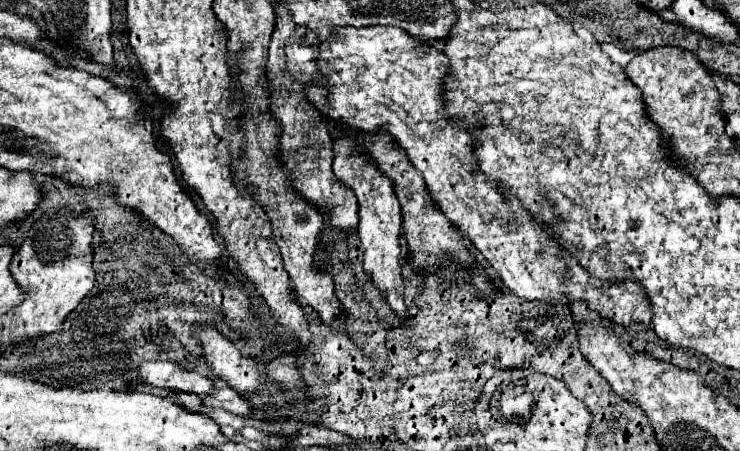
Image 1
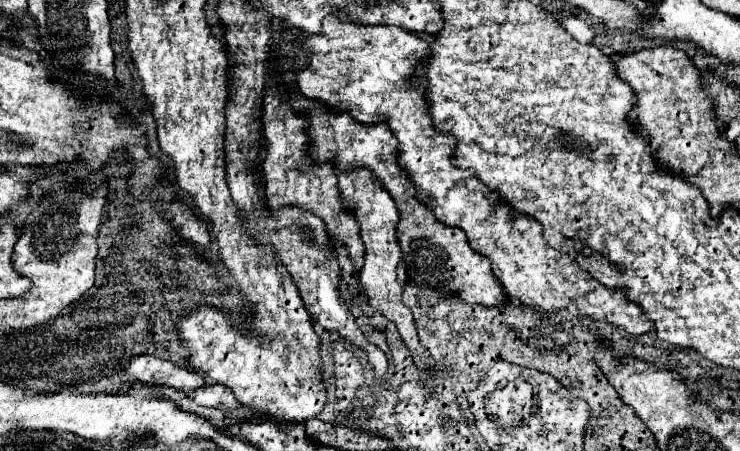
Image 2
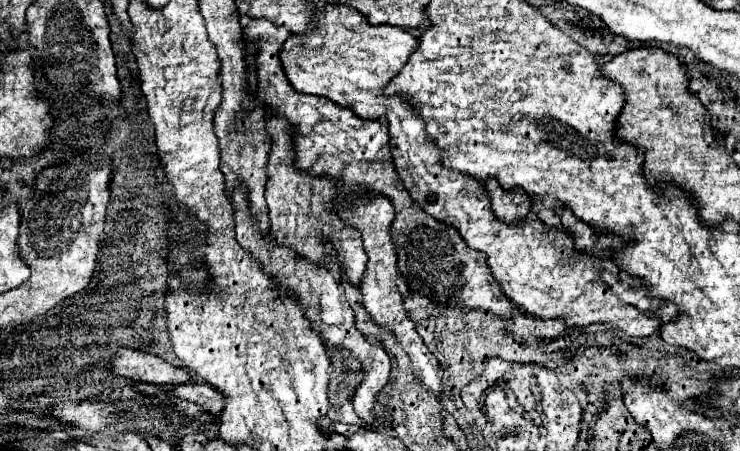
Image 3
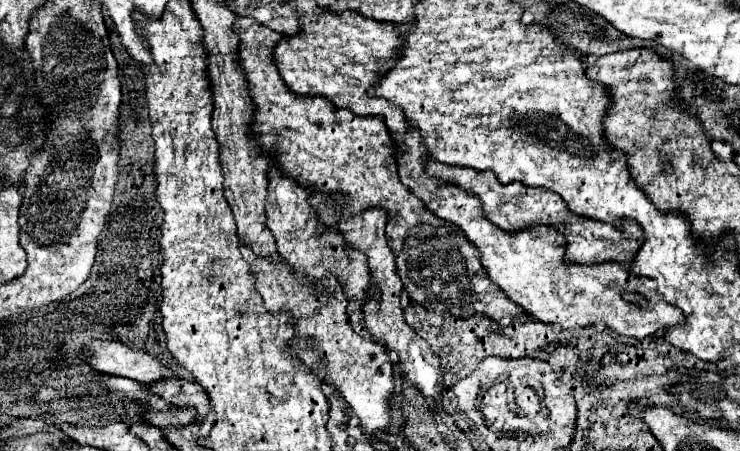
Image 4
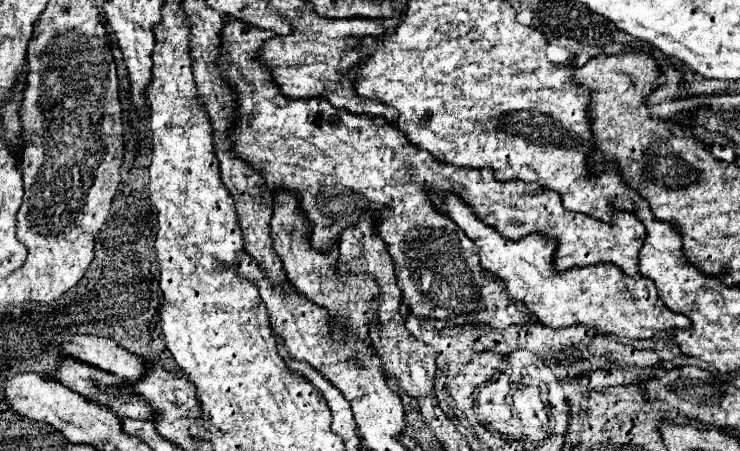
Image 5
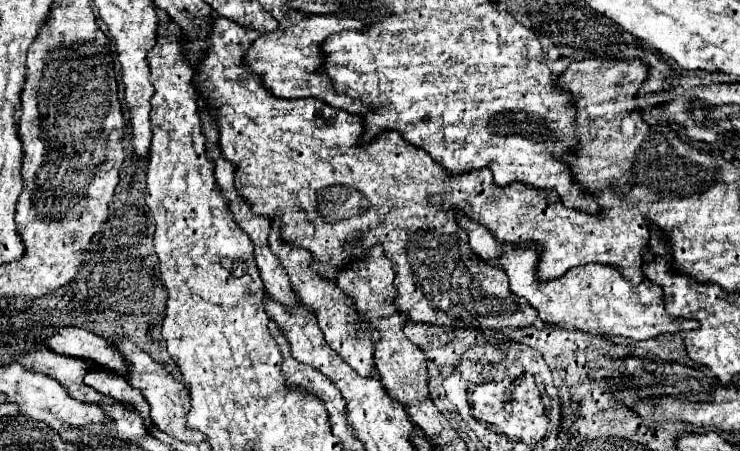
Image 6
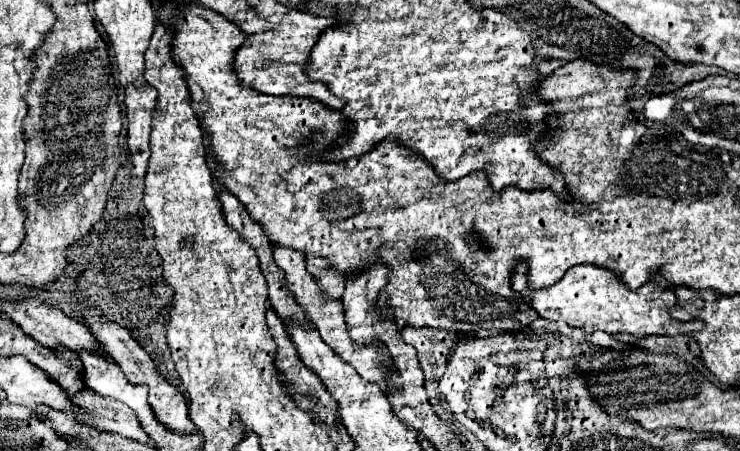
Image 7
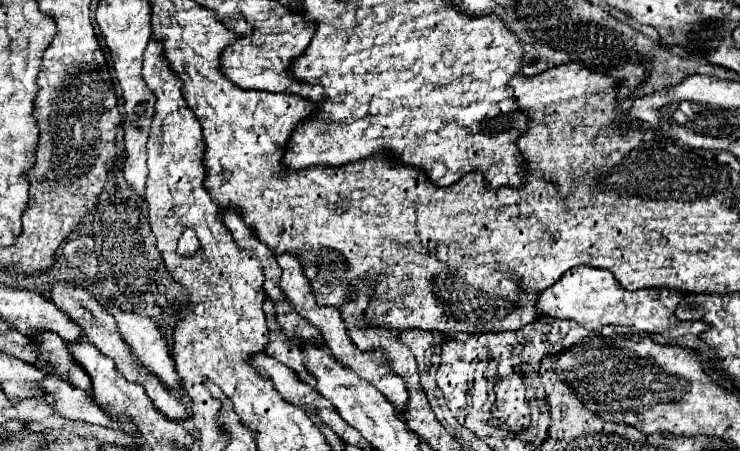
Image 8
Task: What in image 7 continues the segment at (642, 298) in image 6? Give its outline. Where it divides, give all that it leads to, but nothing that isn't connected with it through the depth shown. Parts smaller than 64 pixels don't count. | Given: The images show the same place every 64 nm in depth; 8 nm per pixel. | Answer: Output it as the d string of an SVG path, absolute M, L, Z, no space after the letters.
M524 264L516 266L512 274L512 288L522 294L532 308L546 320L564 320L570 326L584 328L586 332L604 330L608 334L616 332L630 332L636 336L676 336L676 334L690 334L702 328L702 322L676 322L670 318L670 308L676 304L676 294L664 288L652 288L654 282L644 284L638 290L628 290L612 270L598 268L598 266L574 266L570 268L562 280L554 286L542 290L528 290L526 286L526 268Z

